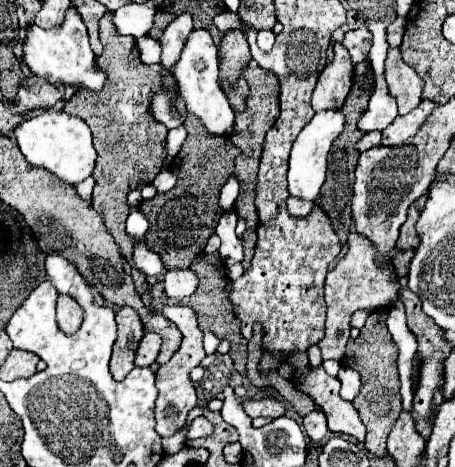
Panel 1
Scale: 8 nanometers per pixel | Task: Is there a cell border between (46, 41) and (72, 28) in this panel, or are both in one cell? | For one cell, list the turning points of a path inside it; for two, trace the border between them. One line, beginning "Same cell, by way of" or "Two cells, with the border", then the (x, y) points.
Same cell, by way of (59, 38)

